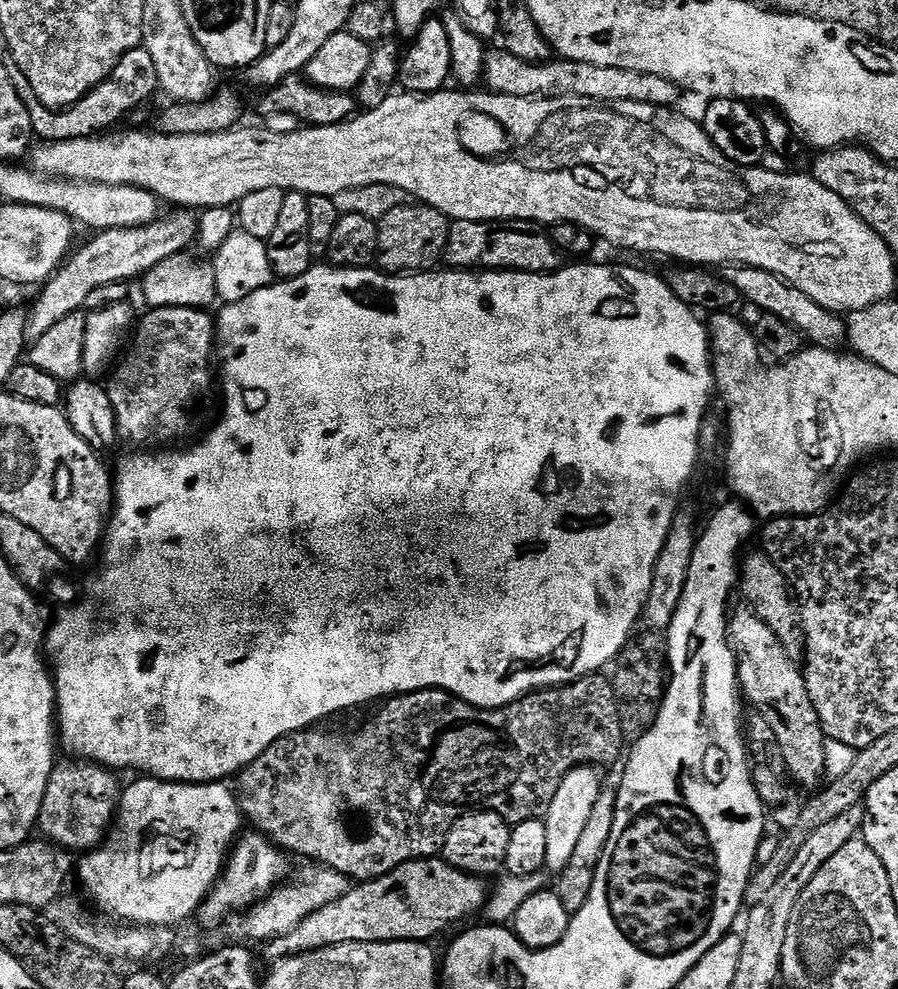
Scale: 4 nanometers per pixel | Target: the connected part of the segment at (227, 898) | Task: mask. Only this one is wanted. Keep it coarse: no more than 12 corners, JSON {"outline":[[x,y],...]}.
{"outline":[[245,831],[202,905],[224,922],[289,875],[268,837]]}

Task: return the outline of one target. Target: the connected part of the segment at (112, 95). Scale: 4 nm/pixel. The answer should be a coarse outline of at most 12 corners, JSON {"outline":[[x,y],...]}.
{"outline":[[130,50],[67,110],[45,106],[28,75],[12,81],[41,141],[87,140],[143,109],[160,83]]}

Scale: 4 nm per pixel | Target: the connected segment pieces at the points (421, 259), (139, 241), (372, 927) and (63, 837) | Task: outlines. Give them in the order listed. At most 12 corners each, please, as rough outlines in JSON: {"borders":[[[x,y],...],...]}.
{"borders":[[[410,202],[376,225],[379,271],[431,272],[450,221]],[[172,210],[146,228],[95,233],[39,289],[35,342],[98,286],[139,281],[197,239]],[[442,858],[390,874],[263,945],[269,965],[343,944],[418,940],[488,903]],[[57,763],[38,828],[84,854],[113,827],[122,784],[103,764]]]}

